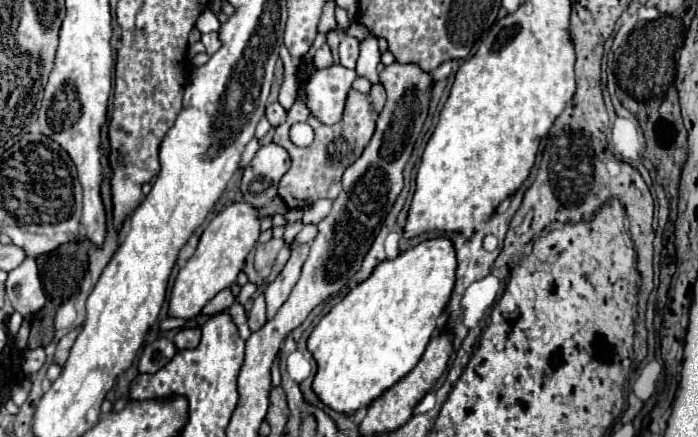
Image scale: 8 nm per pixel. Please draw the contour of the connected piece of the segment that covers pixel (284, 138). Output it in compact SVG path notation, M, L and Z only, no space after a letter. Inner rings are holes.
M356 89L348 91L346 105L344 105L344 115L336 125L320 123L308 109L306 93L300 93L298 99L294 101L292 109L288 111L286 123L278 125L276 133L274 133L274 143L284 145L284 149L288 149L288 153L292 157L292 167L282 177L280 189L278 189L278 195L284 199L284 203L288 207L304 209L304 207L312 205L318 199L336 199L340 189L342 189L342 185L340 185L342 173L348 165L352 165L362 155L364 147L368 145L368 141L374 135L374 123L376 123L376 115L374 115L374 109L368 101L368 95L364 95ZM298 121L308 123L316 133L312 145L308 145L308 147L296 147L290 141L290 125L294 125Z

